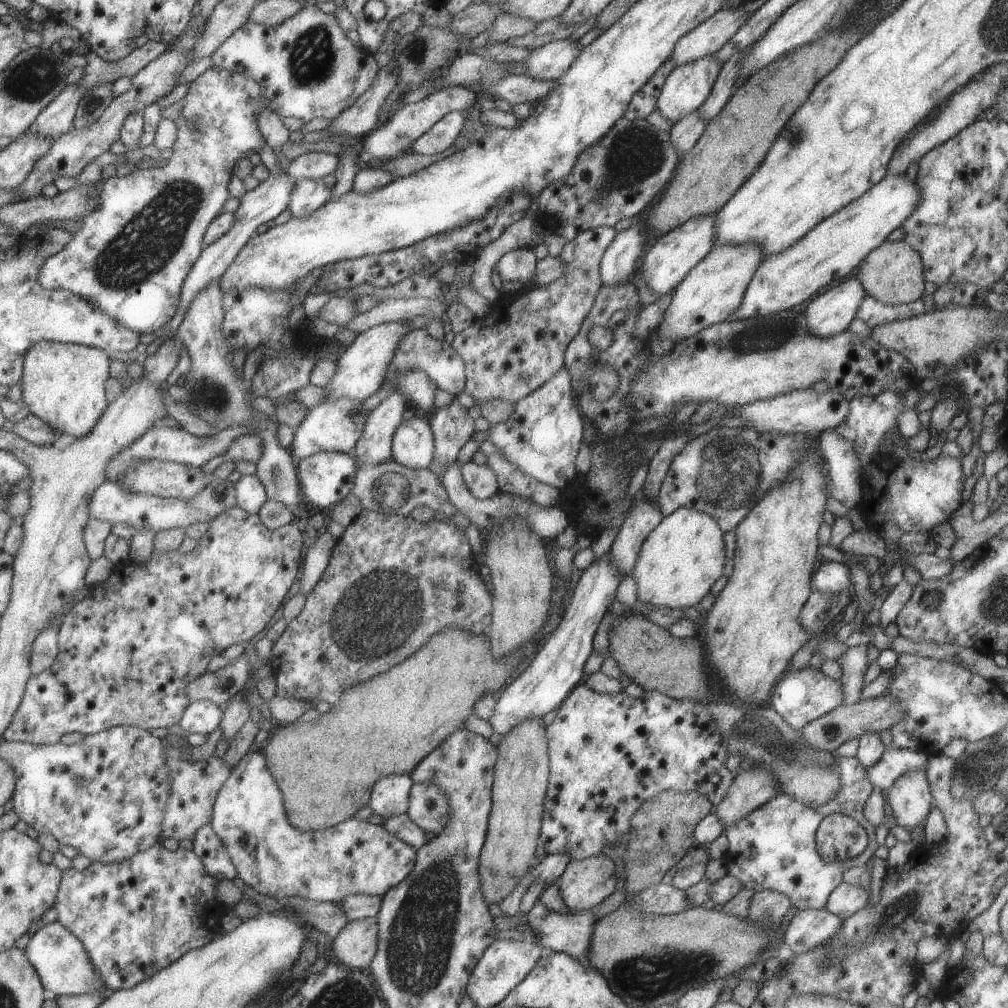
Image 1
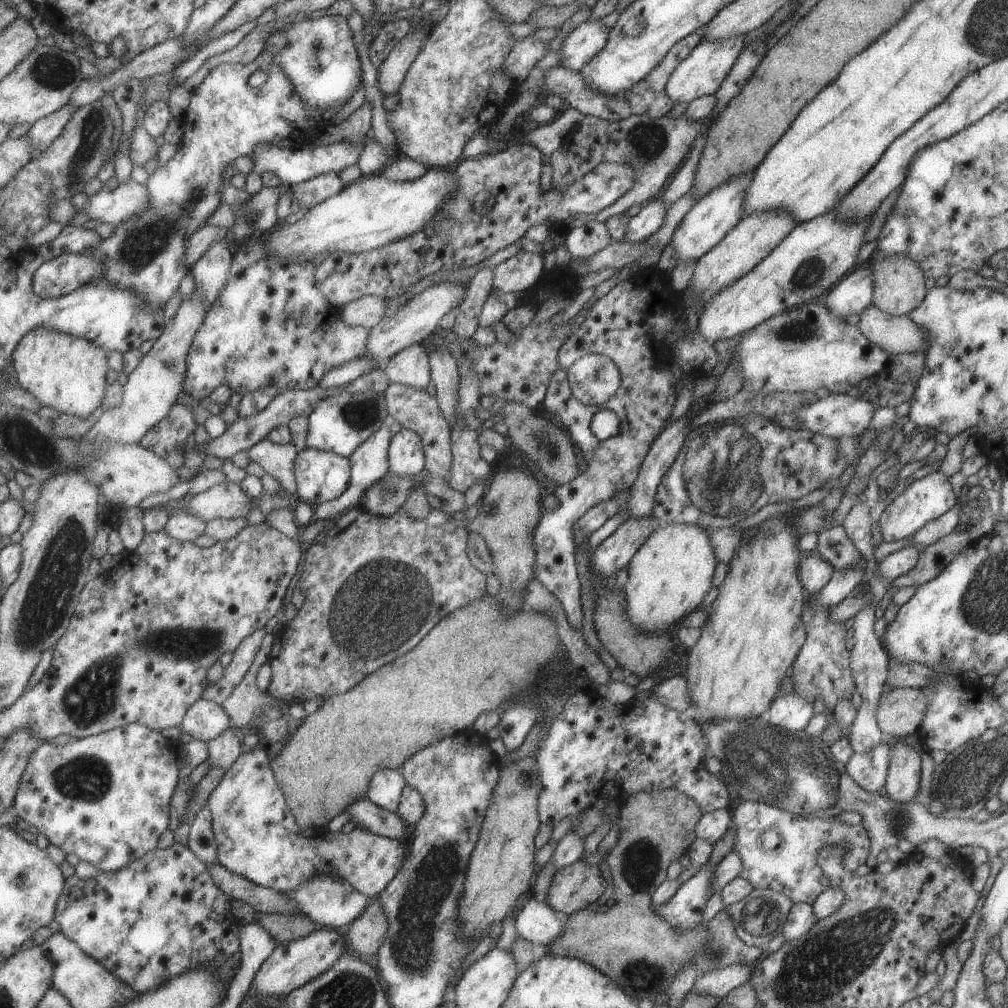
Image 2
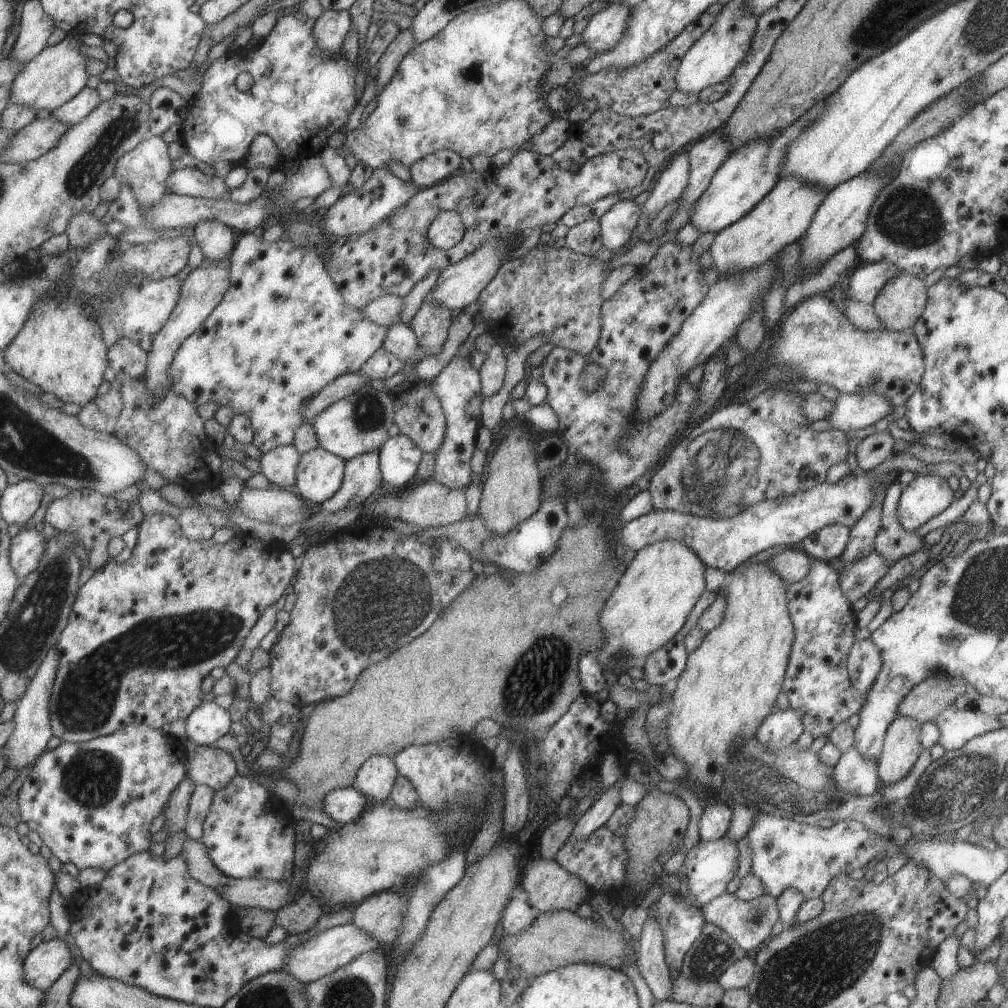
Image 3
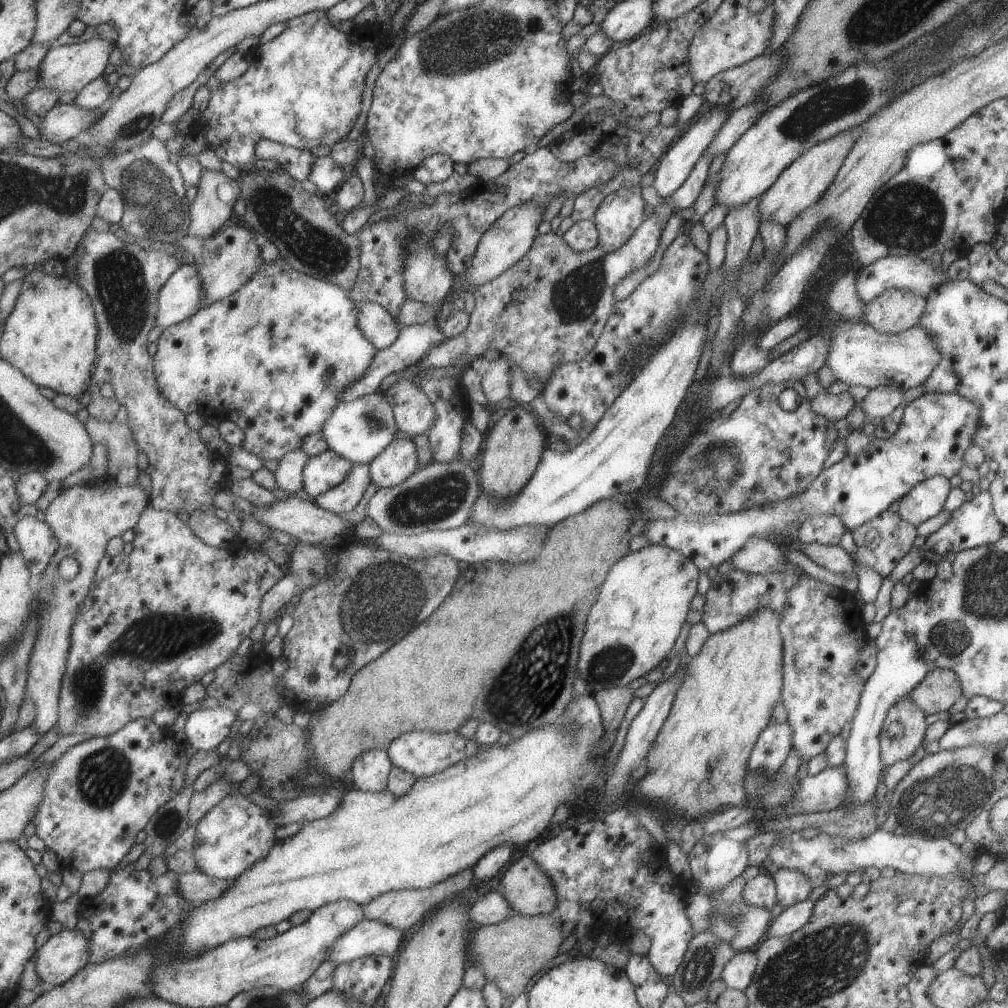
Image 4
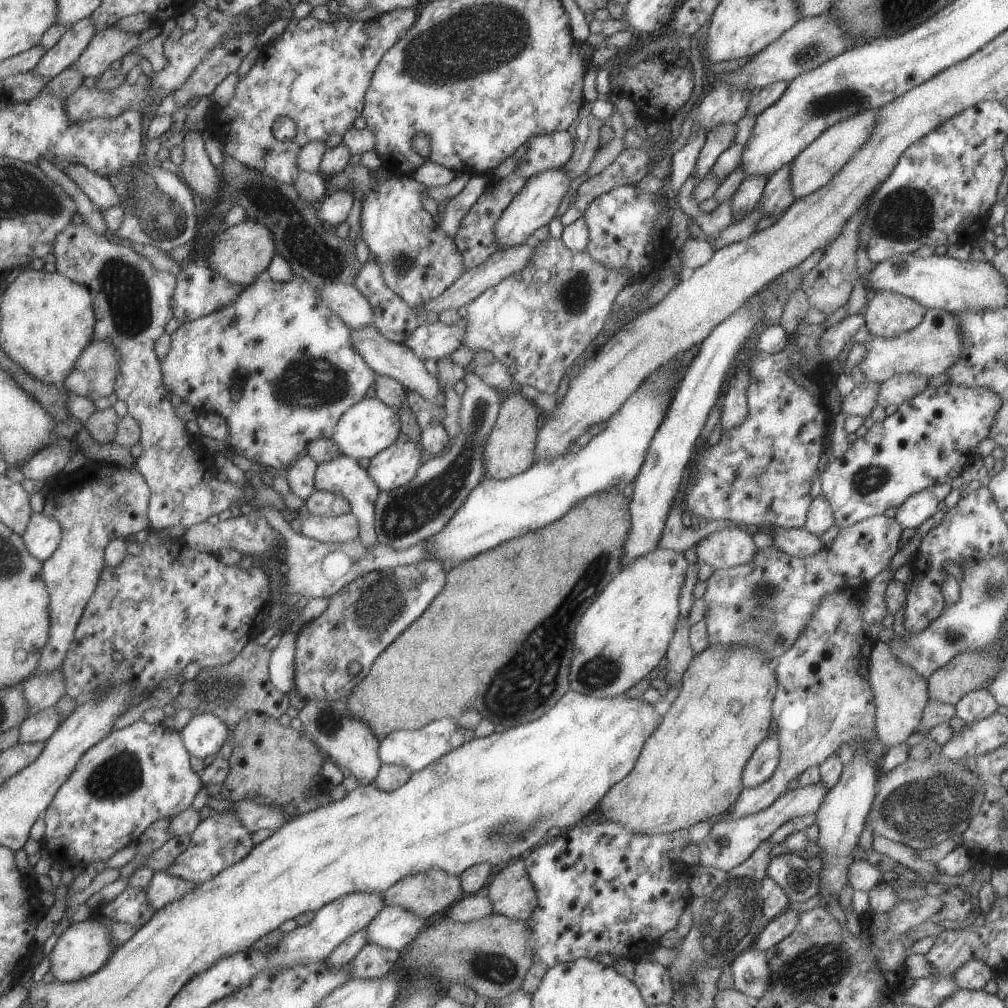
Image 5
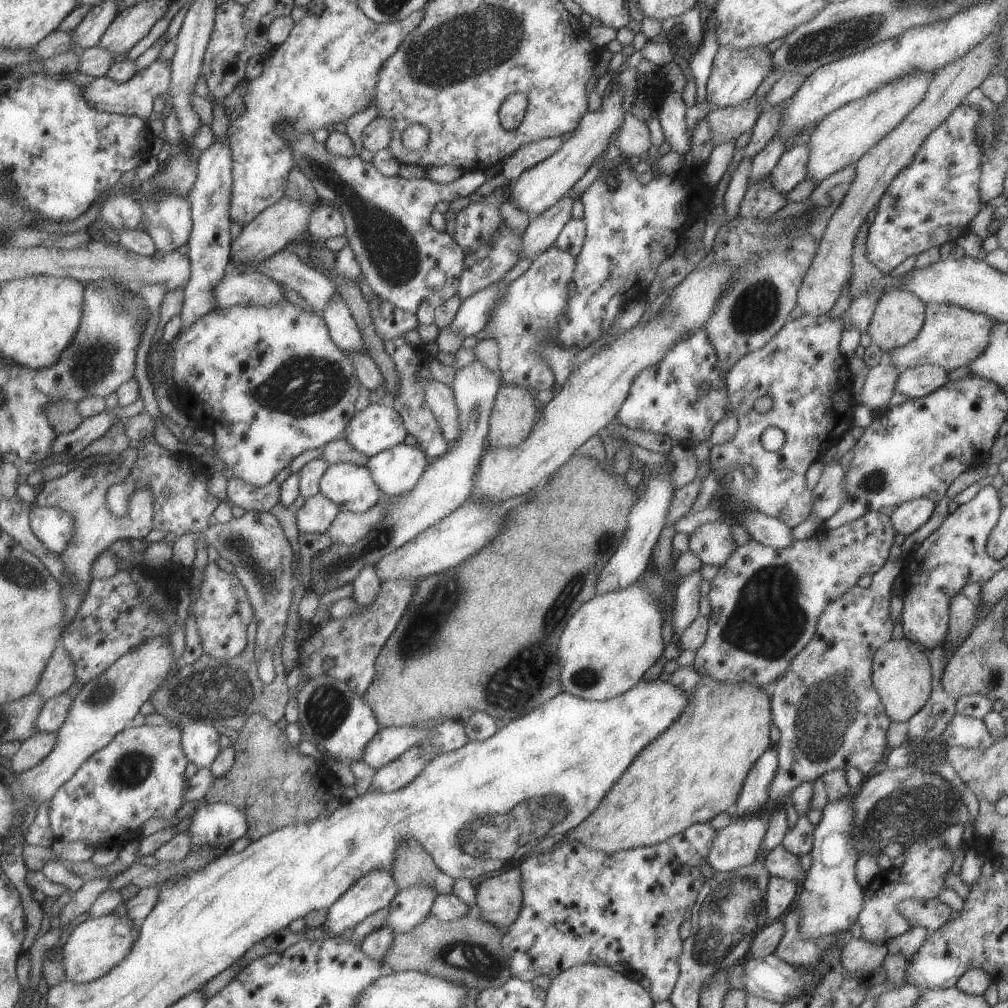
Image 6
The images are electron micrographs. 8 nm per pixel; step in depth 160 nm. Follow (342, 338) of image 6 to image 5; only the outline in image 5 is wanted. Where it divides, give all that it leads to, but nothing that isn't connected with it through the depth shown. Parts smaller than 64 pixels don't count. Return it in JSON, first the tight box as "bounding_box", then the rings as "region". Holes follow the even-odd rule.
{"bounding_box":[349,325,443,406],"region":[[[372,325],[351,330],[351,332],[349,332],[349,342],[351,342],[353,348],[363,356],[363,360],[367,362],[367,366],[369,366],[375,374],[397,380],[406,391],[417,392],[423,400],[431,402],[433,406],[443,406],[443,392],[438,384],[438,380],[425,370],[423,362],[421,362],[411,350],[407,350],[407,348],[401,344],[386,340]]]}

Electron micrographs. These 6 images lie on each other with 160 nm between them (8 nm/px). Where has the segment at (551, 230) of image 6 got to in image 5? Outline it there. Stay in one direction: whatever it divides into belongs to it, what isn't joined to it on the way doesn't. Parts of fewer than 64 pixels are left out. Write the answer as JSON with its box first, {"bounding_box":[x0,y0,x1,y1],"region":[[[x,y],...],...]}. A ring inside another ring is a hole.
{"bounding_box":[417,239,534,314],"region":[[[529,239],[525,241],[525,244],[519,244],[519,246],[511,246],[511,248],[503,248],[503,250],[497,250],[494,254],[491,254],[485,262],[475,268],[465,269],[464,272],[449,286],[442,294],[439,294],[437,298],[425,302],[423,306],[417,308],[418,312],[421,310],[427,310],[427,312],[433,312],[433,314],[439,314],[443,310],[454,309],[458,310],[463,305],[471,303],[483,290],[490,288],[501,282],[503,278],[507,278],[509,274],[516,274],[529,262],[529,258],[533,256],[533,244],[534,240]]]}

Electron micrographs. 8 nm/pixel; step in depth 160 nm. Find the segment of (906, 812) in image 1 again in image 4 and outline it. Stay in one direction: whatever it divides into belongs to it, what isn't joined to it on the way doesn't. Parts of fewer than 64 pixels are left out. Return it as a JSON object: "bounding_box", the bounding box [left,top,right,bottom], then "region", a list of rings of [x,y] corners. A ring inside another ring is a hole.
{"bounding_box":[879,694,927,769],"region":[[[909,694],[903,696],[901,700],[897,700],[897,702],[887,710],[887,716],[885,716],[885,720],[883,720],[879,732],[880,760],[884,769],[889,768],[889,766],[897,761],[907,760],[907,758],[913,756],[916,749],[921,746],[927,728],[924,718],[923,712],[911,702]]]}

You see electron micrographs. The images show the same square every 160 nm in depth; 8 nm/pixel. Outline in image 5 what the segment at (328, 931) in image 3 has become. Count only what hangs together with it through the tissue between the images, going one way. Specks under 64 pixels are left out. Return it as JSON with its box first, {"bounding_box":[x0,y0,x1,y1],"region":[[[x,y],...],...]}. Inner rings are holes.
{"bounding_box":[365,906,423,952],"region":[[[385,906],[365,926],[367,942],[385,950],[403,952],[422,930],[423,918],[403,910],[401,906]]]}

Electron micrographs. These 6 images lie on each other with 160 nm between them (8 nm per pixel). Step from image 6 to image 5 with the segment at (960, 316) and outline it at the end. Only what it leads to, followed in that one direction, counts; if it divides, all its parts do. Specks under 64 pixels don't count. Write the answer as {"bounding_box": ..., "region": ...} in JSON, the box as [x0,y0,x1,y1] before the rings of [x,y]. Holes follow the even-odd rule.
{"bounding_box":[857,309,963,384],"region":[[[927,309],[923,320],[894,338],[872,336],[872,340],[864,343],[866,355],[857,364],[860,374],[864,374],[865,381],[880,384],[891,376],[901,374],[915,374],[915,376],[935,377],[945,373],[959,356],[963,338],[959,334],[959,326],[953,313],[939,309]]]}

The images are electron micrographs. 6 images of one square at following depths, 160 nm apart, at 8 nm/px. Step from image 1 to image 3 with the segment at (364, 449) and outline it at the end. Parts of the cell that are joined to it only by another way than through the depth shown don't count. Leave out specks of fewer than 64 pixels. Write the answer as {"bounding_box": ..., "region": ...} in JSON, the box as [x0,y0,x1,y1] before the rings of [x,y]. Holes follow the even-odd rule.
{"bounding_box":[318,450,381,513],"region":[[[379,450],[359,454],[345,461],[343,482],[339,490],[318,508],[333,513],[341,509],[360,508],[381,482]]]}

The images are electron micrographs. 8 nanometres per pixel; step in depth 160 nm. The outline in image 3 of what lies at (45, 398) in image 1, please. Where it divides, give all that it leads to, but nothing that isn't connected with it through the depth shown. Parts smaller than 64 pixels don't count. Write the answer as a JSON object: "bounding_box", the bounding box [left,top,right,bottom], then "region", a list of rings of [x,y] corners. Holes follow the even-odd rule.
{"bounding_box":[2,298,108,408],"region":[[[39,298],[25,320],[24,327],[17,332],[16,338],[2,352],[6,368],[13,370],[24,380],[37,385],[43,392],[59,398],[62,404],[73,403],[80,408],[97,396],[97,389],[103,380],[108,366],[107,349],[102,340],[100,327],[90,315],[89,310],[81,306],[77,298]]]}

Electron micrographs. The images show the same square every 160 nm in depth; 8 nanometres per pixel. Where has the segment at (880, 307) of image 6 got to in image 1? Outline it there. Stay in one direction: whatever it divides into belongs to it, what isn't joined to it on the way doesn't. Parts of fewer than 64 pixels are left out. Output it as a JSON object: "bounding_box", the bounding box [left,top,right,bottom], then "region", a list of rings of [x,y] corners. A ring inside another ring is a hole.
{"bounding_box":[856,241,924,305],"region":[[[903,241],[883,242],[862,260],[856,277],[861,281],[865,294],[881,304],[902,305],[921,299],[924,295],[923,265],[917,252]]]}

